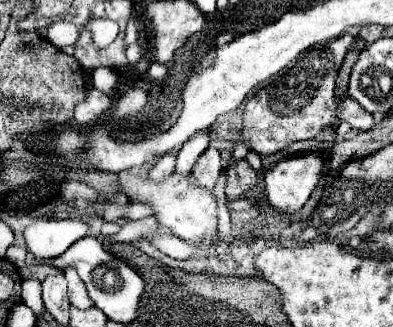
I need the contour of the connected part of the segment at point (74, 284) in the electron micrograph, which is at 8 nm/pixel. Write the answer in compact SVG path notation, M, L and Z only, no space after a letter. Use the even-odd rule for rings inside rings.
M69 267L63 273L65 273L65 279L69 283L69 301L71 301L71 305L77 307L77 309L89 309L89 307L93 307L93 301L89 299L87 289L85 289L83 281L79 279L77 271L73 267Z

